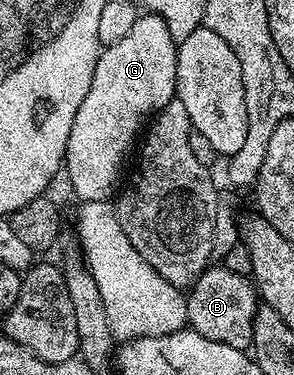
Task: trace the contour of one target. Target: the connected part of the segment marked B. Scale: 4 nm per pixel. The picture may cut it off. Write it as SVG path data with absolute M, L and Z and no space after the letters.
M223 264L214 265L205 268L199 279L187 290L188 325L198 331L198 335L214 339L214 343L226 343L226 347L247 350L252 344L254 315L258 304L256 286L249 278L225 269Z

